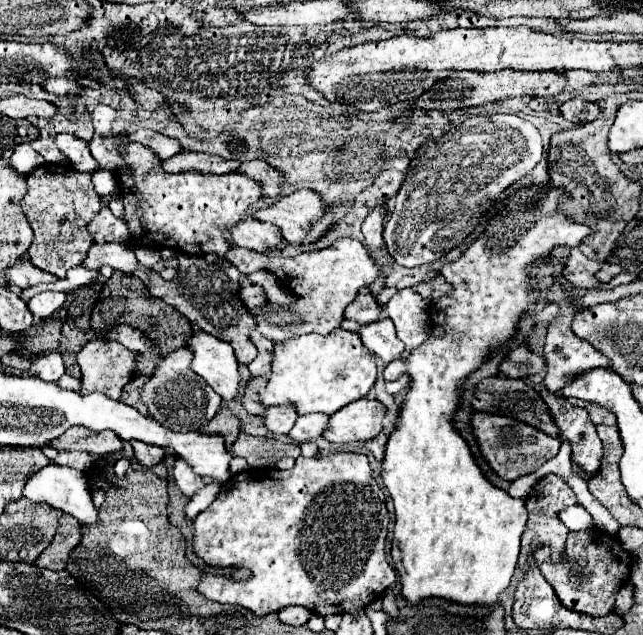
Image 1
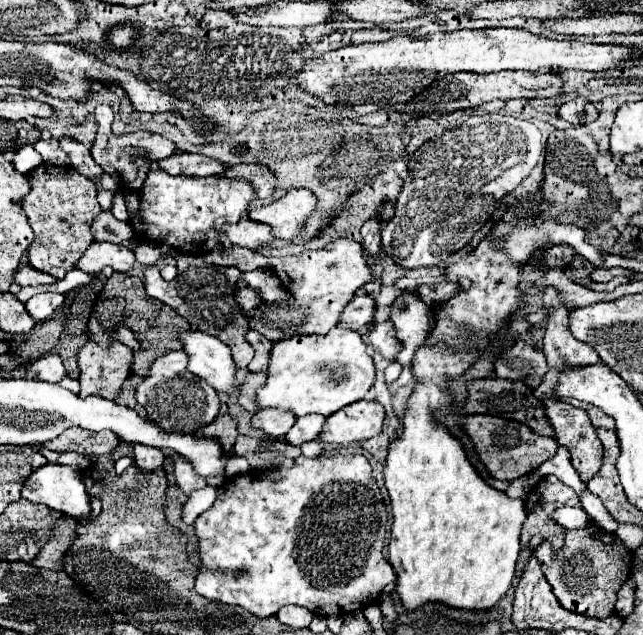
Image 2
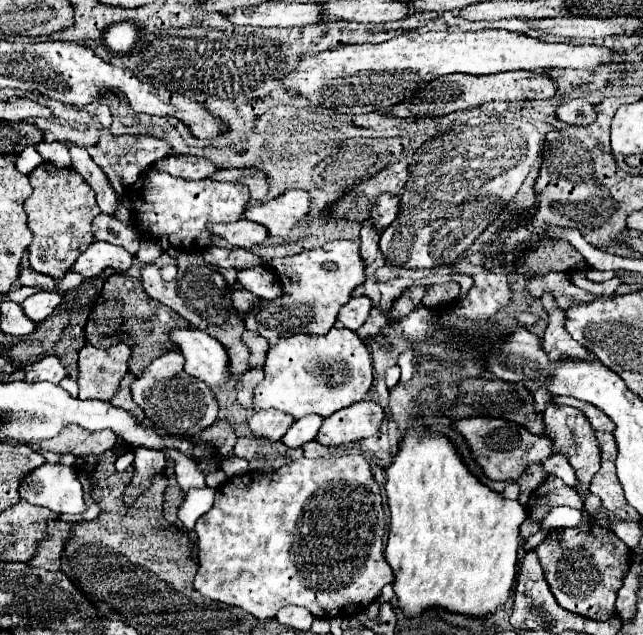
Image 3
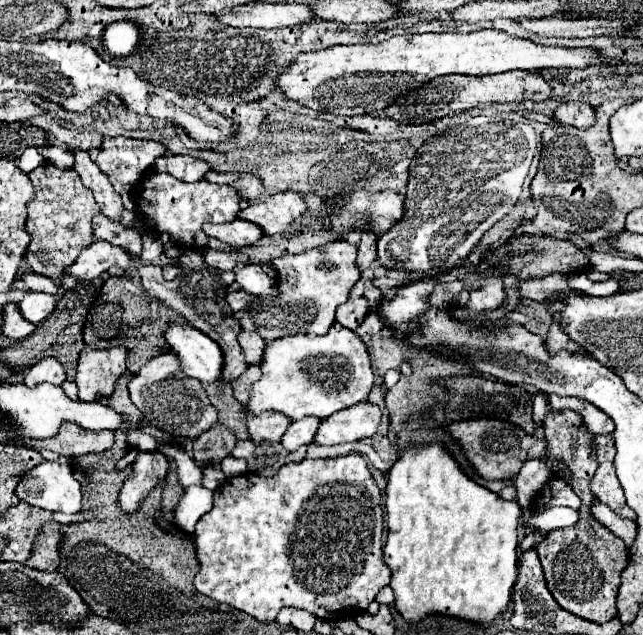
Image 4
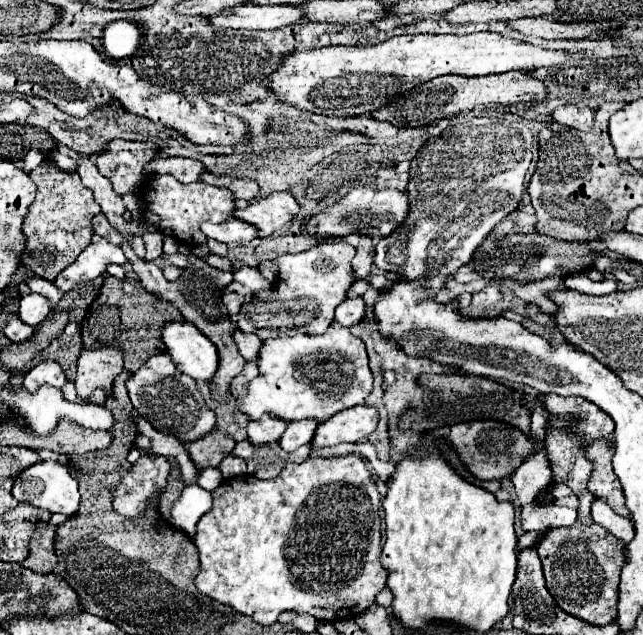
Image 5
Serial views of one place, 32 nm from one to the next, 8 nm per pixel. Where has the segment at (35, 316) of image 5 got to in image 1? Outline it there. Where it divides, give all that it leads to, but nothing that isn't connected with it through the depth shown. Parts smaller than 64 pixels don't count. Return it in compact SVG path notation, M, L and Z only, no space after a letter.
M42 292L28 300L28 310L34 316L46 320L48 316L52 316L54 310L58 310L64 304L64 300L66 300L64 292Z

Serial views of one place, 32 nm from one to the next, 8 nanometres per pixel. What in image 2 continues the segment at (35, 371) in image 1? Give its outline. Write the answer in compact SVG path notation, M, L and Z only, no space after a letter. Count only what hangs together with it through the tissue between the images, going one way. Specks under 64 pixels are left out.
M46 354L40 360L32 362L26 370L26 378L46 380L46 382L60 382L64 376L66 376L66 370L58 354Z

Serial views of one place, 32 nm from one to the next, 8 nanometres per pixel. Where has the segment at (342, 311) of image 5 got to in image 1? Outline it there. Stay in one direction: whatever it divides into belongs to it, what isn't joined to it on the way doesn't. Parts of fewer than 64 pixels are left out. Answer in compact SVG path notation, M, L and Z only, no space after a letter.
M366 292L366 294L358 294L354 298L354 302L350 302L346 306L344 320L354 322L356 326L364 326L368 322L378 320L378 314L380 314L380 304L376 302L376 298L372 294Z

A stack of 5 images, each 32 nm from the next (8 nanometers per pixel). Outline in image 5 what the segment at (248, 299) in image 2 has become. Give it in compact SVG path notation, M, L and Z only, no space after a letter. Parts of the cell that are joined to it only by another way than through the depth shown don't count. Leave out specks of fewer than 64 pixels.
M224 292L222 294L222 302L224 302L224 306L228 308L230 314L238 314L240 306L246 302L246 298L240 296L240 294L234 294L234 292Z

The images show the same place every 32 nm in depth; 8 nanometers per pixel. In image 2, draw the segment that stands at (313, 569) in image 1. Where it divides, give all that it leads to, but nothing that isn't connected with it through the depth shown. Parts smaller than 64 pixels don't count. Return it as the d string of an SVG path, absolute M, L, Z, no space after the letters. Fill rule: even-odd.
M334 454L294 460L292 468L274 472L250 470L218 486L216 502L194 522L202 568L194 588L208 600L242 606L268 618L282 606L296 604L316 616L346 616L378 600L382 588L394 582L394 570L384 556L386 510L382 492L372 478L364 454ZM244 570L244 576L236 576Z

